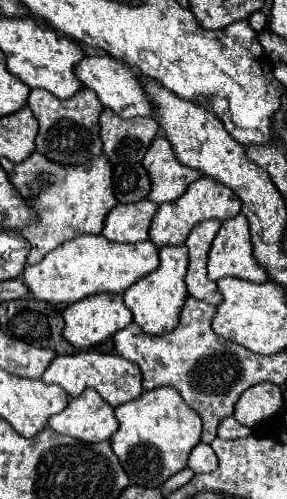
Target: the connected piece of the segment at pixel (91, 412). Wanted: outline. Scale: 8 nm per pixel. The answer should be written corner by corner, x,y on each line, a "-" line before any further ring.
87,388
81,396
69,400
63,412
49,418
49,428
83,442
109,440
117,426
113,408
93,388

